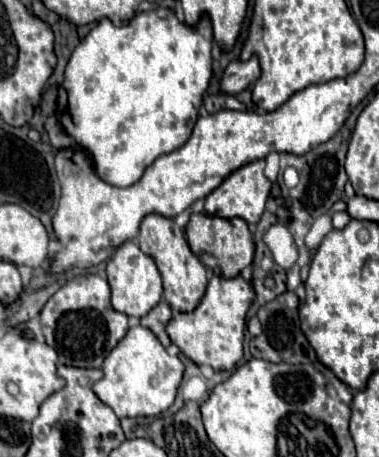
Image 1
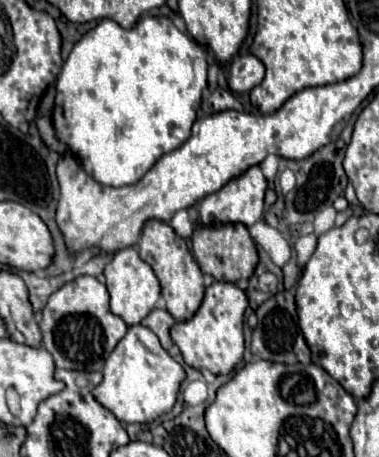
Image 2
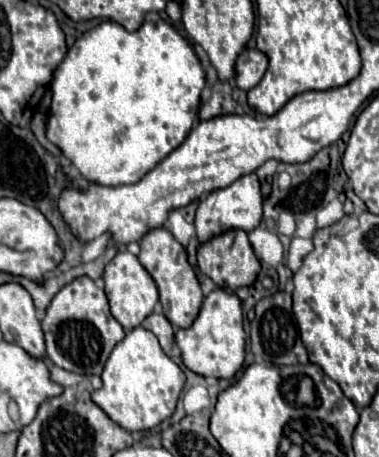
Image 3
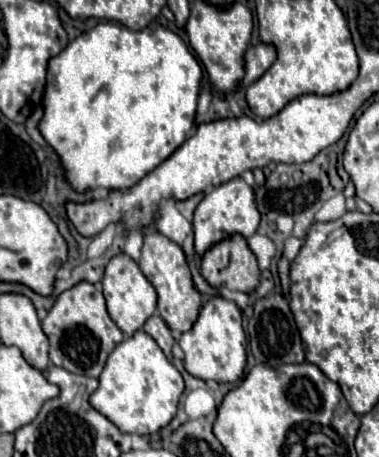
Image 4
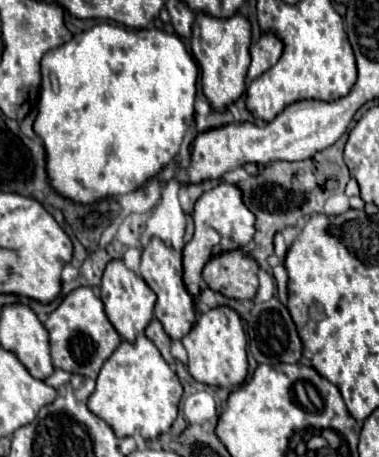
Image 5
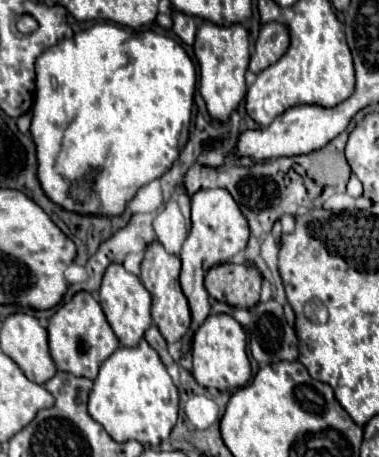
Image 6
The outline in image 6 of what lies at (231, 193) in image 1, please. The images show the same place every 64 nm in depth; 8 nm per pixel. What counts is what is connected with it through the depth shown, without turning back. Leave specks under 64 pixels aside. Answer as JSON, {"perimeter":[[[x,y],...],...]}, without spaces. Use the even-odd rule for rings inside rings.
{"perimeter":[[[212,188],[212,190],[196,192],[196,196],[192,196],[192,230],[180,250],[180,260],[182,260],[180,284],[190,302],[190,312],[192,312],[190,332],[194,332],[204,322],[204,316],[210,314],[208,292],[204,288],[204,272],[222,262],[238,262],[240,258],[234,256],[242,254],[242,250],[248,244],[248,238],[250,238],[248,218],[244,216],[238,202],[226,188]]]}

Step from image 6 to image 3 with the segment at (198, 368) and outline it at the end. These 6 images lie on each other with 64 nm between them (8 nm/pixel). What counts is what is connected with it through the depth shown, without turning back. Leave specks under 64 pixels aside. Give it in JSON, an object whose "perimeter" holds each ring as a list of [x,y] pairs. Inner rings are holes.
{"perimeter":[[[216,288],[204,298],[200,314],[190,328],[176,328],[176,344],[182,350],[182,360],[186,368],[200,376],[232,378],[244,364],[244,340],[242,300],[226,288]]]}

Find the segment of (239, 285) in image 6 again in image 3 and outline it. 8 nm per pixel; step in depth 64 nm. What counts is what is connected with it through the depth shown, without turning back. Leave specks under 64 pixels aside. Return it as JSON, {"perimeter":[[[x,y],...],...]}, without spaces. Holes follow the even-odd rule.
{"perimeter":[[[226,230],[218,236],[212,236],[208,242],[202,242],[198,246],[198,268],[214,280],[214,284],[220,284],[224,288],[236,290],[238,286],[248,286],[256,280],[260,272],[260,262],[252,250],[252,244],[248,240],[248,234],[244,230]]]}

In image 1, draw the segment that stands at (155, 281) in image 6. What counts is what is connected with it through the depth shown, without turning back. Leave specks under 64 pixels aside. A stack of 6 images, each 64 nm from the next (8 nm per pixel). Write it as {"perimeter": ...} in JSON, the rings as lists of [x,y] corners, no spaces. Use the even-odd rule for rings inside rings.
{"perimeter":[[[148,214],[140,224],[138,246],[154,258],[162,274],[162,280],[164,280],[164,298],[168,300],[168,304],[172,304],[172,308],[180,312],[190,312],[192,308],[196,308],[196,304],[206,292],[206,284],[208,284],[206,268],[198,260],[198,256],[190,250],[186,236],[182,228],[174,222],[174,218],[166,218],[160,214]]]}

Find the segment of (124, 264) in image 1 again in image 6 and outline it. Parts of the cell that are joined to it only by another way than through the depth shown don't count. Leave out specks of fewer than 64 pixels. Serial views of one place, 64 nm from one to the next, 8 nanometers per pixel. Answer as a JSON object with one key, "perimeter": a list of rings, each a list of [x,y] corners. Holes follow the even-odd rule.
{"perimeter":[[[110,264],[106,268],[102,286],[100,286],[100,304],[122,346],[136,346],[138,340],[144,336],[144,332],[152,324],[152,316],[150,316],[152,294],[144,288],[140,278],[126,272],[122,264]]]}

